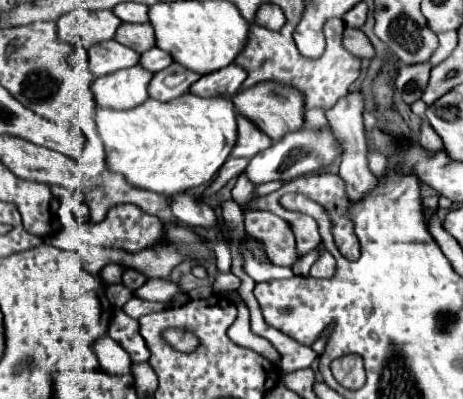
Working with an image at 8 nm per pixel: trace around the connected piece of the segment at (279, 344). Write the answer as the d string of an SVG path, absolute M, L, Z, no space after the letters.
M232 257L232 267L230 267L230 271L232 271L236 277L240 277L240 281L242 281L238 293L240 293L240 297L244 299L244 303L248 305L248 309L250 309L252 331L254 331L256 335L268 339L268 341L276 347L276 351L278 351L280 357L282 357L280 369L282 369L284 373L292 373L292 371L310 367L310 365L314 363L314 359L318 357L318 353L314 353L310 347L300 345L298 341L286 337L284 333L278 333L278 329L266 325L266 321L264 321L262 313L260 313L260 307L258 307L258 303L256 303L256 299L254 299L254 295L252 295L252 289L254 289L256 283L252 281L252 277L250 277L248 273L242 273L242 257Z

